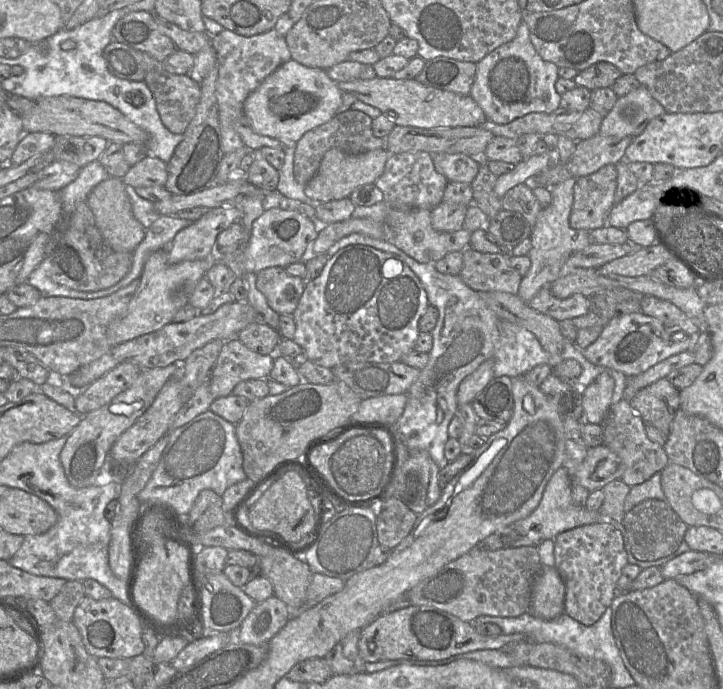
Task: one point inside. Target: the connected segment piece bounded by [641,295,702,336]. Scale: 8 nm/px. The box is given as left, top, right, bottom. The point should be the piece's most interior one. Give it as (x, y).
(668, 313)

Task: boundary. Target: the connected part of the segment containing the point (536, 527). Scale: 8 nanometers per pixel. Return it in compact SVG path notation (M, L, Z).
M562 466L556 470L547 483L543 496L537 508L526 518L516 521L497 532L503 536L505 546L510 546L510 542L527 536L531 531L539 534L541 540L554 539L559 533L571 530L578 526L602 522L603 517L599 511L588 511L585 507L578 507L573 504L571 497L571 487L573 483L572 475Z

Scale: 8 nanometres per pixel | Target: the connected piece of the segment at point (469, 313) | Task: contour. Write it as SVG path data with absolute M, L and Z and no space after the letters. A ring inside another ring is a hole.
M403 251L395 255L406 263L420 279L430 305L439 311L438 320L430 332L432 349L427 365L407 392L403 414L393 426L410 450L425 450L439 466L446 465L444 448L448 426L458 410L457 391L465 377L475 372L486 360L493 360L494 377L523 377L537 365L549 365L548 354L527 329L500 319L486 306L479 292L468 287L460 276L442 274L432 263L420 263Z

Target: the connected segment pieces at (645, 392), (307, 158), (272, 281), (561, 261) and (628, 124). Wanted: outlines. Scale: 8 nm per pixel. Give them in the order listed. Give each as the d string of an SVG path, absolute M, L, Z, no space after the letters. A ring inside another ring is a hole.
M662 378L637 391L628 402L645 424L657 428L666 439L670 433L675 413L680 408L680 390L675 388L666 378Z
M346 110L333 116L326 123L306 132L295 142L293 175L305 186L317 173L320 162L329 149L338 149L348 154L362 154L371 150L385 149L386 139L374 136L372 118L358 110Z
M277 266L265 268L256 274L256 288L265 296L269 307L279 315L293 314L306 281Z
M568 178L552 187L552 202L541 210L530 237L531 249L528 257L531 267L528 273L522 277L517 295L529 303L545 285L550 285L556 279L568 275L571 269L571 256L583 250L590 244L589 230L573 229L569 224L569 217L573 205L573 188L577 178Z
M640 86L618 97L610 112L602 118L598 134L619 138L636 137L651 120L665 113L665 108L644 86Z

